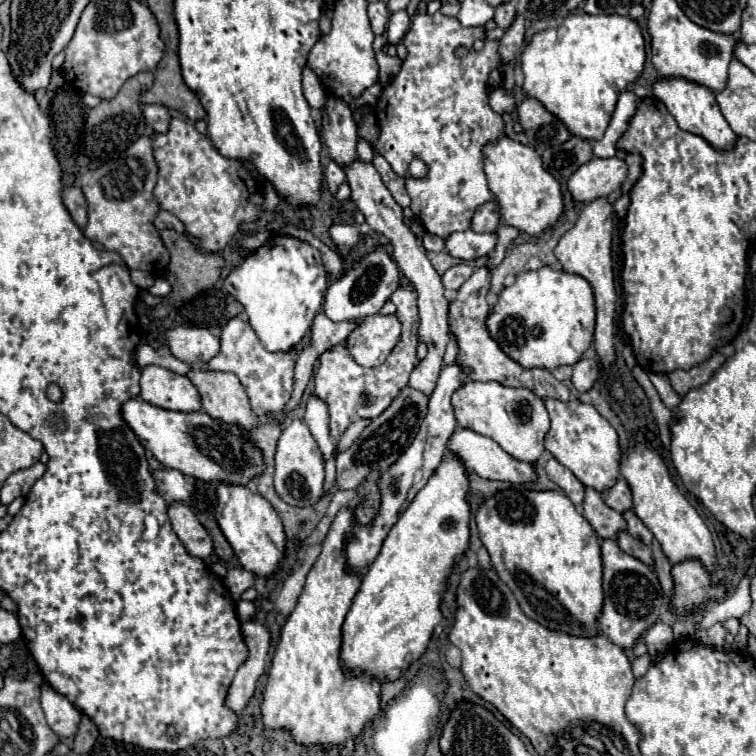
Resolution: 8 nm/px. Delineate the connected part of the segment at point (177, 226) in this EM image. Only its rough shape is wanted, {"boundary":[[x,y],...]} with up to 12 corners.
{"boundary":[[160,210],[154,218],[158,230],[172,228],[186,232],[174,214]]}

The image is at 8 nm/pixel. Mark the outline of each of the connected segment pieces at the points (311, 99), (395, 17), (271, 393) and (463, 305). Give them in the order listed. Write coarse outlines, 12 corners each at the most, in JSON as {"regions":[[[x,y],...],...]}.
{"regions":[[[310,66],[304,68],[304,96],[310,108],[324,110],[326,94]],[[406,10],[390,14],[386,38],[398,44],[404,38],[410,16]],[[248,320],[222,328],[206,362],[234,372],[254,414],[280,412],[294,388],[298,346],[268,352]],[[486,266],[450,302],[456,364],[472,380],[568,400],[544,368],[520,368],[488,336]]]}

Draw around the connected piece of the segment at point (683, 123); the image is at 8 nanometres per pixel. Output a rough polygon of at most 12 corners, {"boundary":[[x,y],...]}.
{"boundary":[[658,78],[652,94],[678,126],[728,148],[736,134],[710,88]]}

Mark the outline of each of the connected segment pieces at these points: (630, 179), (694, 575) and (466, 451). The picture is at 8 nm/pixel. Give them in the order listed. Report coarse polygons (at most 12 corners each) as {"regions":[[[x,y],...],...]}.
{"regions":[[[628,154],[628,176],[620,194],[628,194],[640,178],[640,156]],[[700,560],[672,564],[672,610],[702,612],[728,586],[714,584]],[[470,428],[452,432],[448,450],[488,480],[534,482],[532,464]]]}

